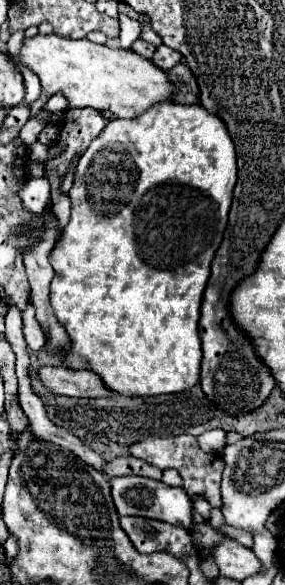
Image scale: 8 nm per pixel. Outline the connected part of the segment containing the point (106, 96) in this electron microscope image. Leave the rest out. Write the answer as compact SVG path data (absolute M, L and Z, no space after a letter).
M35 35L25 37L17 61L31 69L41 81L41 95L31 105L35 115L47 99L55 93L63 93L69 109L93 107L97 111L111 111L115 117L137 117L155 103L171 97L173 85L167 81L167 73L153 61L141 59L131 49L109 49L107 45L91 43L89 39L65 39L61 35Z

